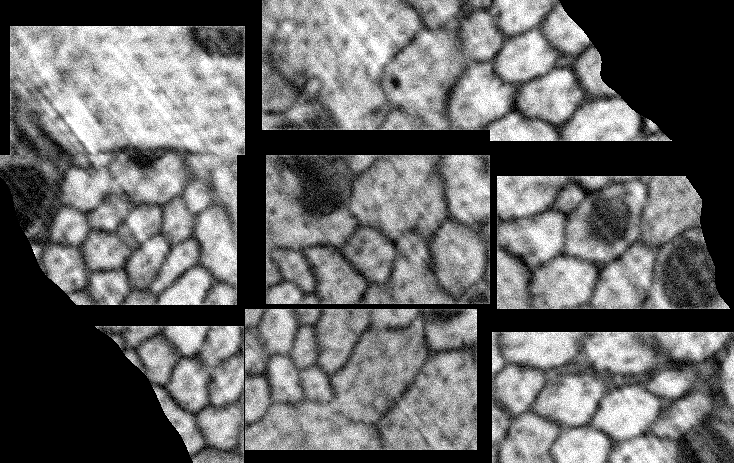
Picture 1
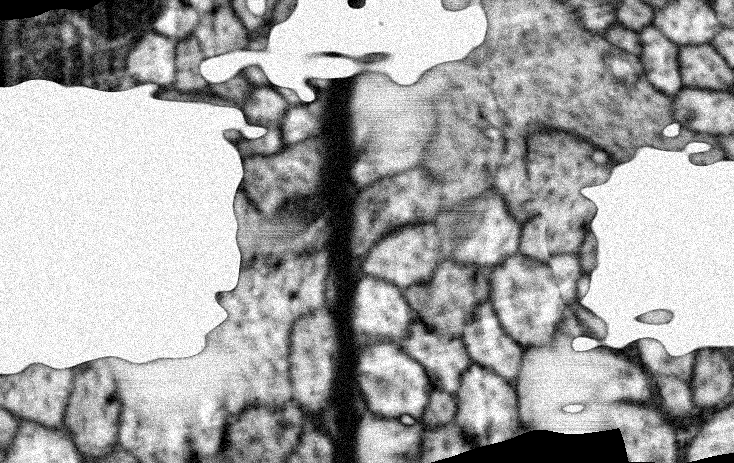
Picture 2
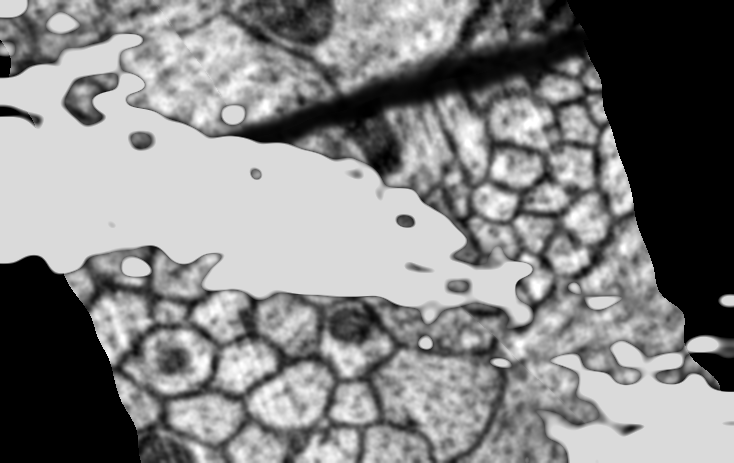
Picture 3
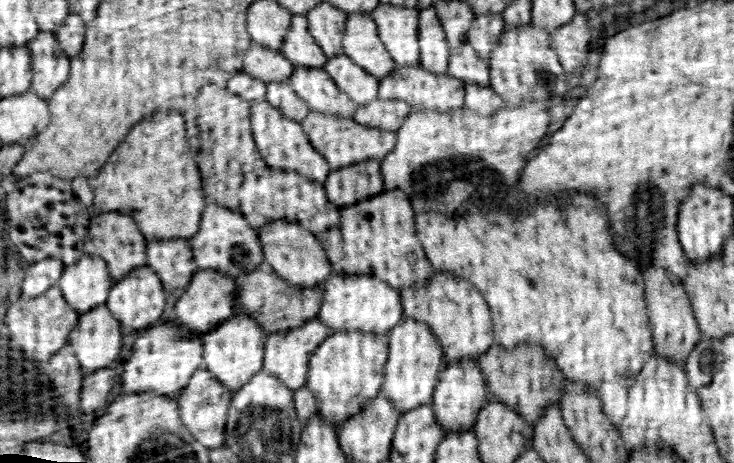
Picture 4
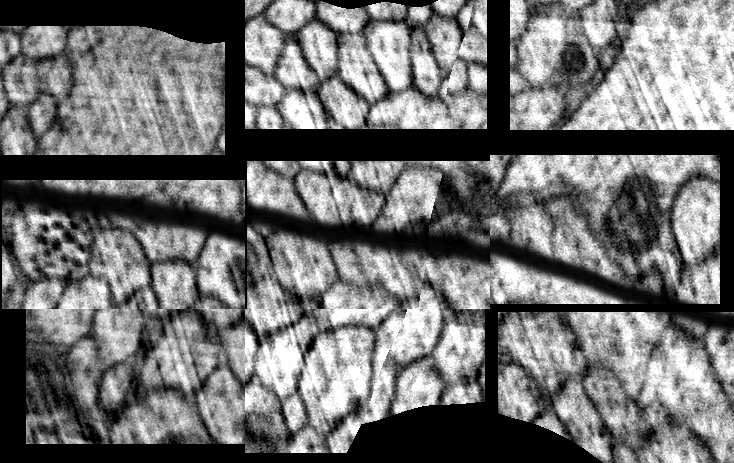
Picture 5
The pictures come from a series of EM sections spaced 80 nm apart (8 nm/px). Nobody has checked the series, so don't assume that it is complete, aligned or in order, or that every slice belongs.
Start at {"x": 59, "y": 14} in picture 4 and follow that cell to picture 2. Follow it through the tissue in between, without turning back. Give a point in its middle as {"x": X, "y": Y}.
{"x": 632, "y": 14}

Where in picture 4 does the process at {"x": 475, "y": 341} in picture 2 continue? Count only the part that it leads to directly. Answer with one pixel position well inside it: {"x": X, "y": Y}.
{"x": 234, "y": 353}

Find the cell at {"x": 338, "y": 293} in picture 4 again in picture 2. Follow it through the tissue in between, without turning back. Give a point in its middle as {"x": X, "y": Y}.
{"x": 374, "y": 309}

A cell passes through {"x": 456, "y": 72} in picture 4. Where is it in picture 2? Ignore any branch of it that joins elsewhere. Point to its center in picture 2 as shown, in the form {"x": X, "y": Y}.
{"x": 266, "y": 106}

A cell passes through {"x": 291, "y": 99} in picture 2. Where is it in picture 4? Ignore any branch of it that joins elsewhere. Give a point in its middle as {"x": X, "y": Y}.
{"x": 434, "y": 54}

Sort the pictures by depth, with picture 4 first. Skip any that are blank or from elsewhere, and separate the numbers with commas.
4, 5, 1, 3, 2

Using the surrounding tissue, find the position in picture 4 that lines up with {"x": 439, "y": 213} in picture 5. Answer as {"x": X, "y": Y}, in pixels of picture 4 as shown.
{"x": 437, "y": 202}

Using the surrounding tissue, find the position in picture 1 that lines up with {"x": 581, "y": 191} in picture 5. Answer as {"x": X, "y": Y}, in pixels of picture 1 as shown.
{"x": 224, "y": 89}

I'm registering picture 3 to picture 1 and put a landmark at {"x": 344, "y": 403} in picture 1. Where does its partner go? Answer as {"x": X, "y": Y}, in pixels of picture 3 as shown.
{"x": 522, "y": 337}

